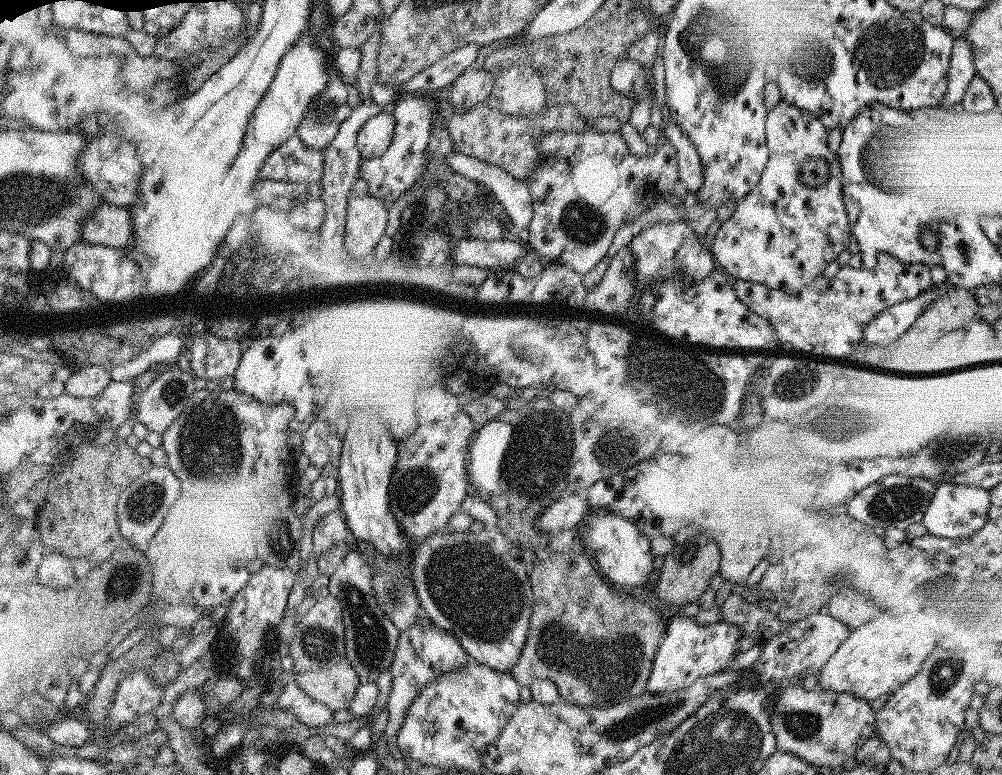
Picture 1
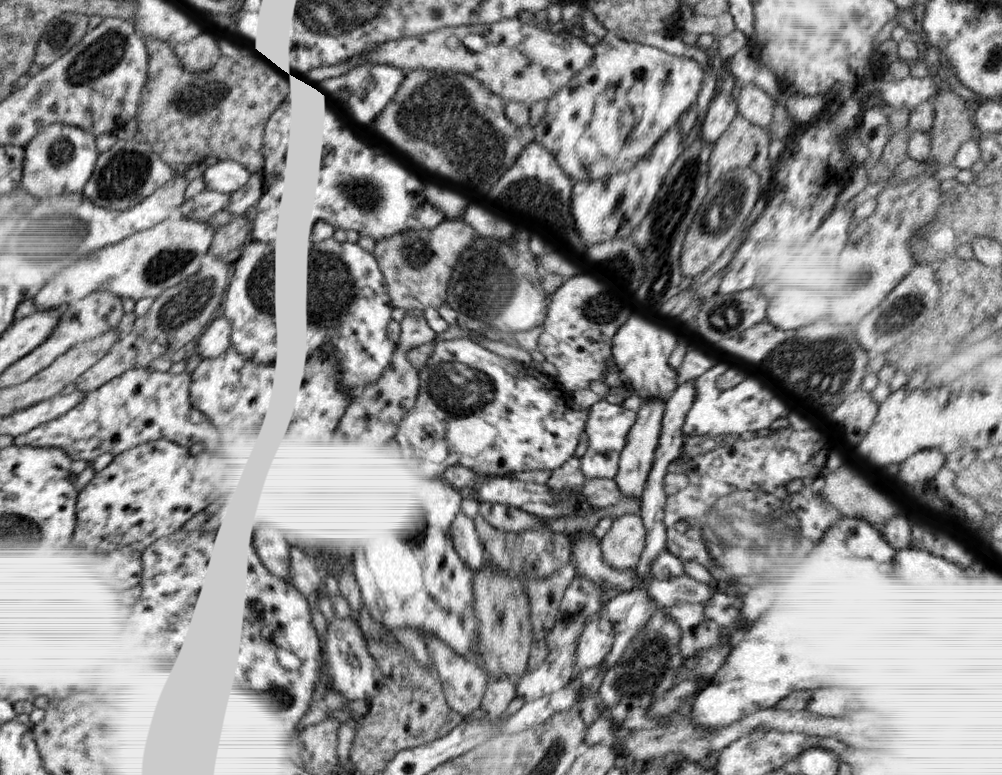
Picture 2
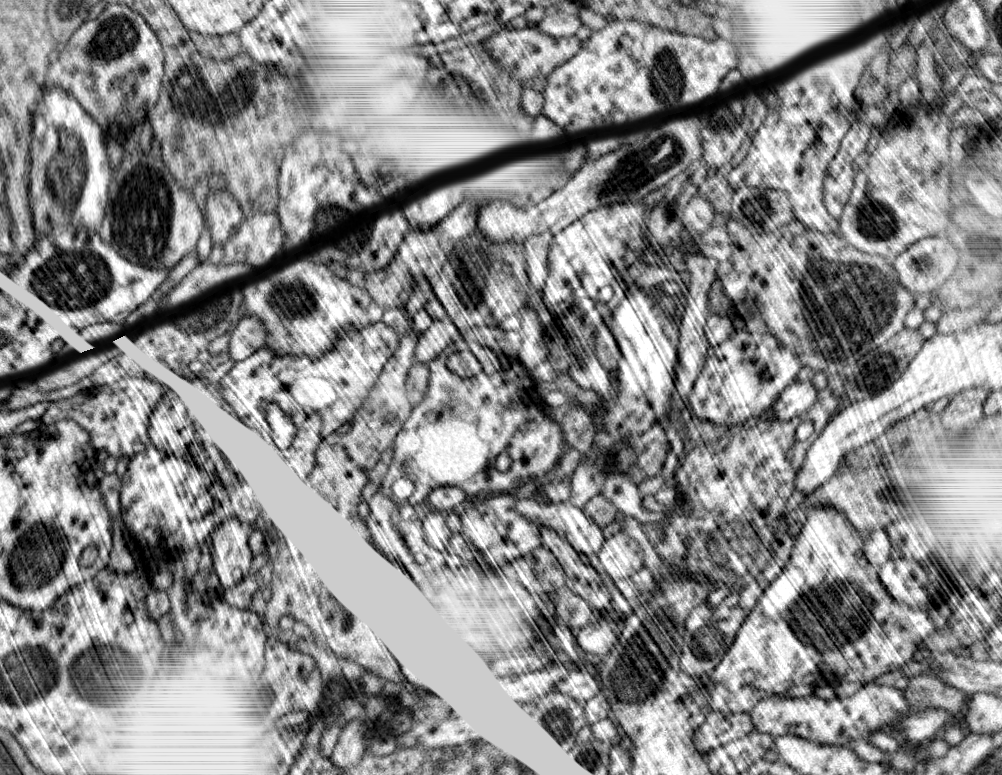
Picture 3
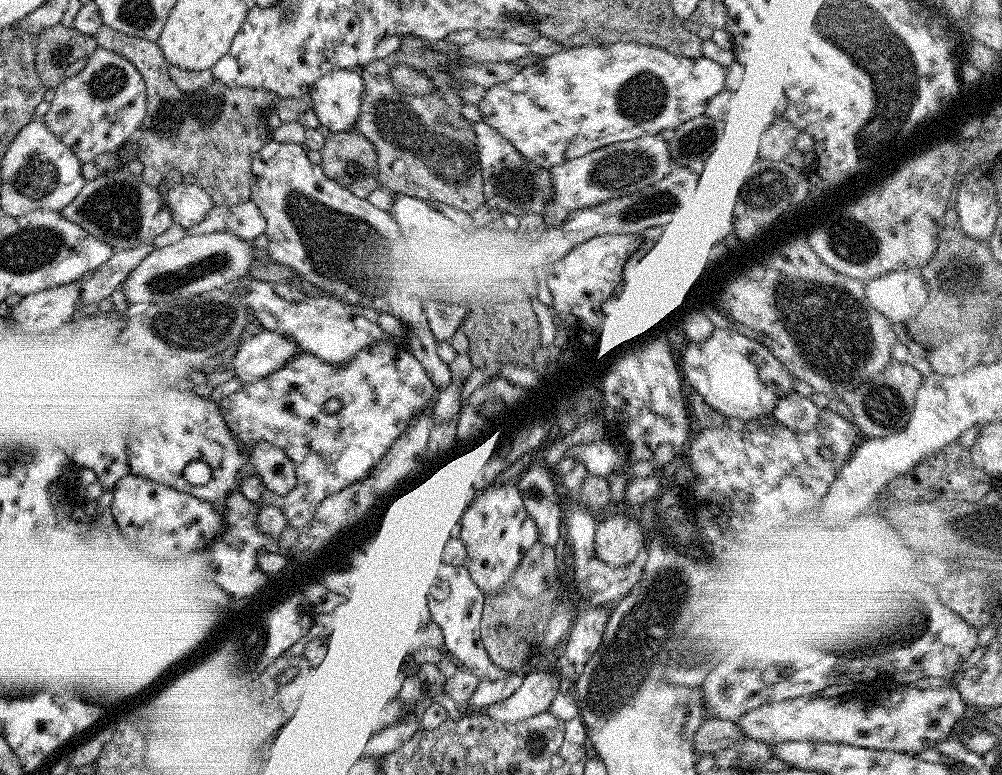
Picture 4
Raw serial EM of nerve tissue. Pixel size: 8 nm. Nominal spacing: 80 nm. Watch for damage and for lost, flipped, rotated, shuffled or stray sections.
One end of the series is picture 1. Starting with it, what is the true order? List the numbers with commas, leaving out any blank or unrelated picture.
1, 2, 3, 4

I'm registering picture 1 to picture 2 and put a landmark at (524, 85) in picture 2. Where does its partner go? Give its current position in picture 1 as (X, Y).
(545, 721)

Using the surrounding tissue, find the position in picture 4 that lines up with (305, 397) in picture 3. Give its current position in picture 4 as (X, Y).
(315, 444)

